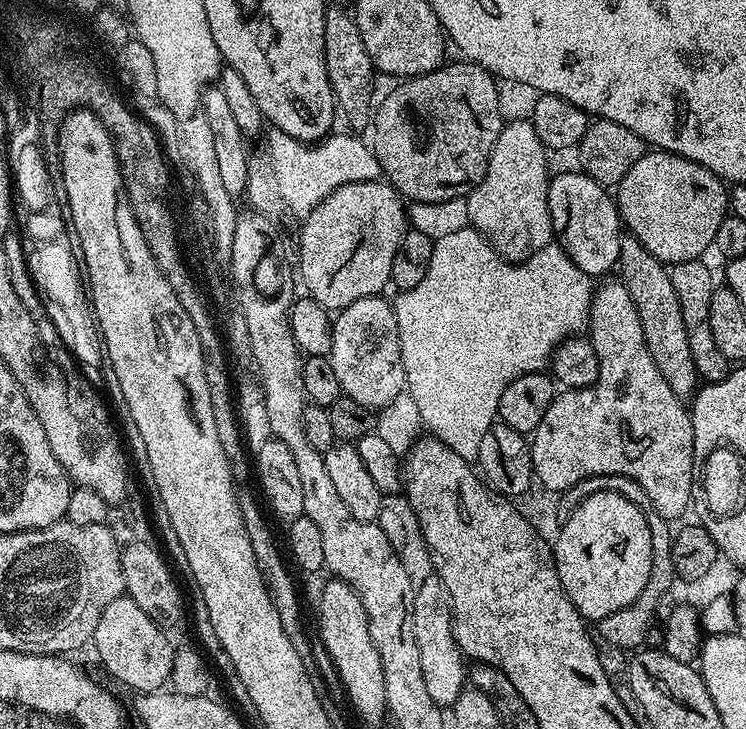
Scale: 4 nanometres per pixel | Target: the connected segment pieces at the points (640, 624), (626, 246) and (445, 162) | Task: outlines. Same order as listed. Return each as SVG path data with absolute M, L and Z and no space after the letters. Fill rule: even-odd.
M626 477L622 480L598 480L596 478L596 488L598 491L616 491L622 497L628 498L630 502L637 504L638 509L645 515L646 522L650 526L650 536L653 539L653 566L650 570L649 581L646 582L645 589L638 595L638 598L626 606L625 609L617 610L614 614L610 614L609 617L604 617L598 621L598 628L600 628L598 636L599 639L610 642L619 648L636 650L643 645L640 643L647 638L648 627L652 624L652 615L655 614L656 607L660 604L660 599L671 590L672 580L675 581L677 579L677 574L672 561L672 538L674 532L670 527L669 521L665 520L662 514L658 514L658 510L654 510L654 502L650 502L650 494L646 494L646 490L642 490L642 486L638 486L638 482L628 484L629 481L630 478Z
M624 234L620 238L618 279L626 286L634 302L634 310L638 310L646 350L650 350L650 358L654 358L654 366L658 366L658 374L666 378L666 386L674 390L681 402L691 401L698 391L698 377L690 354L690 338L686 338L686 322L682 322L682 306L678 306L678 294L674 294L671 271L661 260L654 258L654 254L650 254L636 236Z
M448 62L436 68L433 72L427 72L421 76L414 76L397 83L400 85L398 85L381 104L379 101L378 107L375 109L374 123L370 128L370 133L372 132L370 147L372 151L376 153L383 179L391 184L405 201L446 202L450 198L458 198L459 196L467 197L468 193L474 190L474 186L478 186L478 182L482 182L482 178L486 174L486 166L492 153L492 147L502 127L498 90L496 89L498 80L492 73L487 72L481 64L473 64L471 62L459 63L460 64L451 64L451 62Z

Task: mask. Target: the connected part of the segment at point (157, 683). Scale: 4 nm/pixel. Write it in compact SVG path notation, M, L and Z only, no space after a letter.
M127 594L114 598L106 610L102 610L102 618L98 618L98 626L94 630L91 643L96 644L96 652L100 655L100 660L104 663L104 668L120 684L125 684L136 694L147 694L163 689L169 683L172 674L172 654L174 644L168 641L168 636L161 625L156 624L150 618L150 614L145 614L142 606L134 602Z

